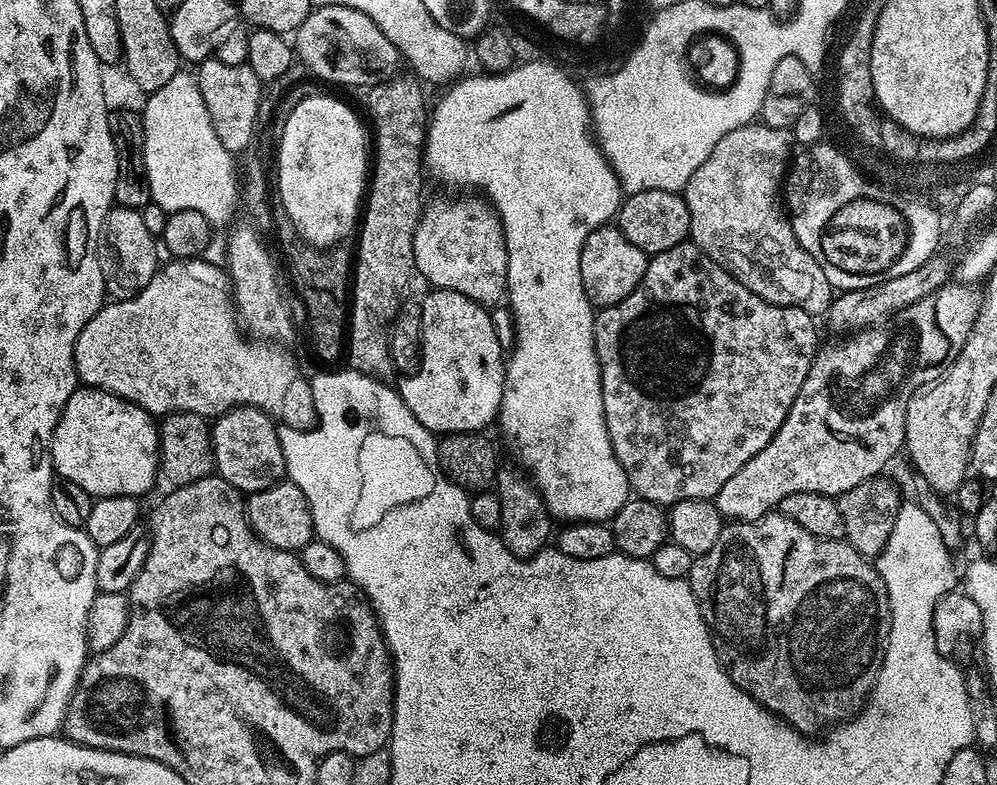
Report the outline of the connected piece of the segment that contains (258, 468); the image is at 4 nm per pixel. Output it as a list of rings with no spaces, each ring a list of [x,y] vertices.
[[[241,404],[211,421],[212,463],[215,471],[242,494],[261,492],[285,479],[284,455],[277,421],[262,411]]]

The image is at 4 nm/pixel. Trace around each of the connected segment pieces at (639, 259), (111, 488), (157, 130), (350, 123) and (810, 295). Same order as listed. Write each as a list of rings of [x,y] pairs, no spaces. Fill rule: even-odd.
[[[605,226],[591,232],[582,246],[580,259],[582,286],[586,290],[589,302],[597,309],[622,302],[622,298],[629,296],[638,286],[638,282],[642,282],[649,259],[648,253],[638,250],[634,242],[629,242],[619,227]]]
[[[87,386],[77,387],[76,392],[70,394],[70,398],[64,403],[64,409],[58,418],[56,429],[52,435],[52,466],[55,475],[59,479],[74,482],[74,486],[82,486],[82,490],[86,490],[86,494],[90,494],[93,498],[101,496],[135,496],[137,498],[144,498],[144,495],[155,486],[156,476],[158,480],[160,433],[157,421],[154,419],[153,413],[140,408],[137,404],[131,404],[130,401],[122,399],[121,396],[115,396],[113,392],[104,392],[100,388],[89,388]]]
[[[187,70],[176,72],[166,86],[154,90],[145,100],[142,151],[151,203],[166,213],[198,210],[214,226],[231,225],[232,215],[238,212],[238,164],[214,134],[214,122],[210,122],[195,75]]]
[[[308,96],[305,100],[300,100],[292,108],[292,113],[284,120],[284,129],[280,132],[280,153],[276,156],[276,180],[274,176],[274,184],[280,187],[279,207],[286,210],[286,214],[290,218],[290,222],[294,222],[294,226],[298,230],[298,234],[308,244],[313,244],[316,248],[331,248],[339,245],[343,236],[348,236],[357,231],[358,217],[362,212],[362,201],[366,196],[366,181],[370,176],[370,140],[366,135],[366,128],[360,125],[360,120],[356,117],[356,112],[348,104],[343,104],[340,100],[335,100],[332,96]]]
[[[763,122],[744,124],[738,130],[730,130],[714,150],[710,158],[690,174],[690,182],[682,193],[690,210],[691,243],[704,251],[714,262],[718,262],[746,290],[758,294],[771,304],[783,308],[801,308],[813,318],[827,313],[834,299],[832,283],[826,278],[822,266],[814,262],[812,255],[805,250],[792,229],[792,221],[782,199],[782,189],[790,161],[794,156],[794,141],[787,128],[772,128]]]

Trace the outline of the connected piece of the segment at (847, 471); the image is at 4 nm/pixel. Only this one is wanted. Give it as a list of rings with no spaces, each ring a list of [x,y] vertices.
[[[947,283],[932,296],[927,296],[910,306],[906,306],[885,323],[879,326],[861,328],[859,332],[845,335],[843,338],[837,339],[840,340],[837,344],[828,344],[825,348],[823,345],[817,351],[814,362],[806,374],[806,382],[802,382],[802,390],[798,390],[798,398],[794,398],[794,406],[790,406],[790,414],[786,414],[778,434],[774,434],[774,438],[770,443],[762,450],[758,450],[758,454],[754,454],[754,458],[750,458],[750,462],[746,462],[746,466],[742,466],[742,470],[738,470],[738,474],[734,474],[734,478],[730,478],[730,482],[726,482],[726,486],[722,486],[722,490],[714,498],[725,521],[757,520],[767,516],[769,512],[779,509],[782,498],[786,498],[790,494],[810,492],[839,498],[844,492],[854,490],[854,486],[858,486],[874,476],[881,475],[885,471],[883,468],[895,458],[896,451],[901,451],[904,448],[906,410],[910,398],[919,388],[924,387],[926,384],[933,384],[944,373],[945,368],[956,361],[959,351],[966,345],[966,340],[970,336],[971,328],[975,324],[975,318],[980,308],[981,293],[977,290],[975,292],[974,289],[976,288],[971,283]]]

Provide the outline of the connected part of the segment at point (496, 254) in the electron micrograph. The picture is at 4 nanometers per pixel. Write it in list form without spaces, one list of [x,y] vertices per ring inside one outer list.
[[[464,194],[461,200],[436,200],[432,205],[425,207],[420,214],[420,221],[414,230],[414,262],[418,262],[418,270],[422,270],[424,277],[428,279],[429,285],[433,289],[445,288],[451,292],[462,294],[466,298],[470,298],[475,304],[483,304],[485,306],[493,306],[492,304],[501,303],[502,297],[505,295],[508,287],[508,255],[506,254],[506,242],[504,241],[504,228],[500,225],[500,217],[496,215],[491,204],[483,199],[475,200],[475,195]]]

